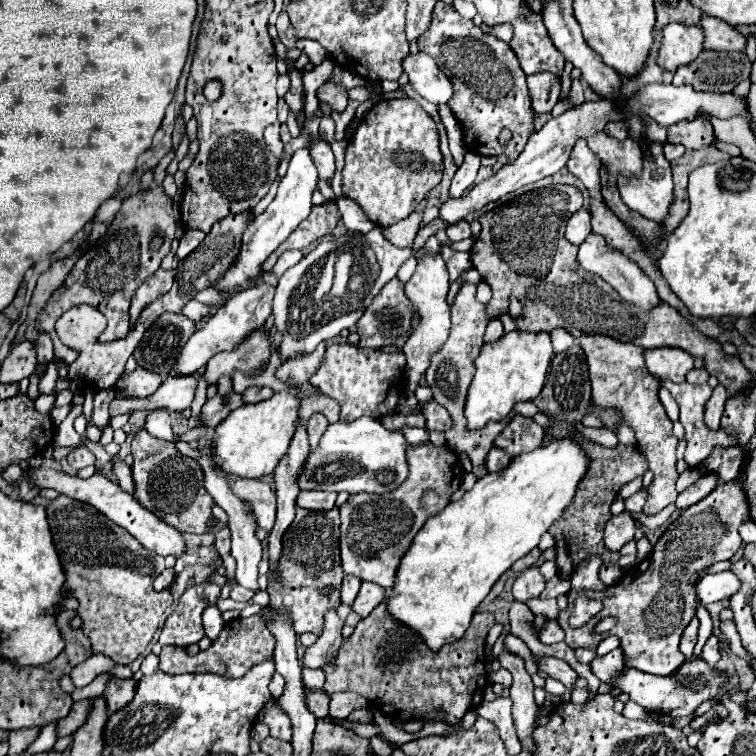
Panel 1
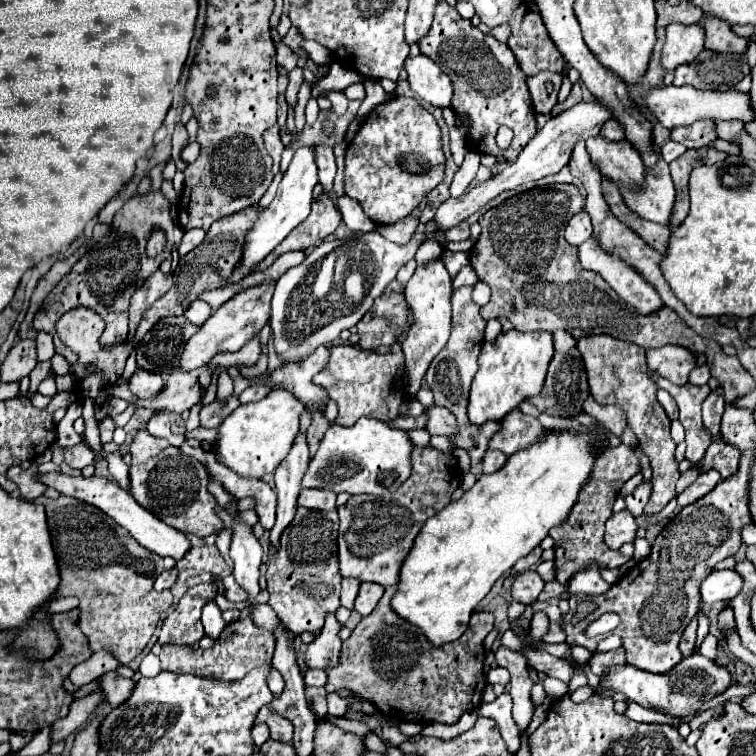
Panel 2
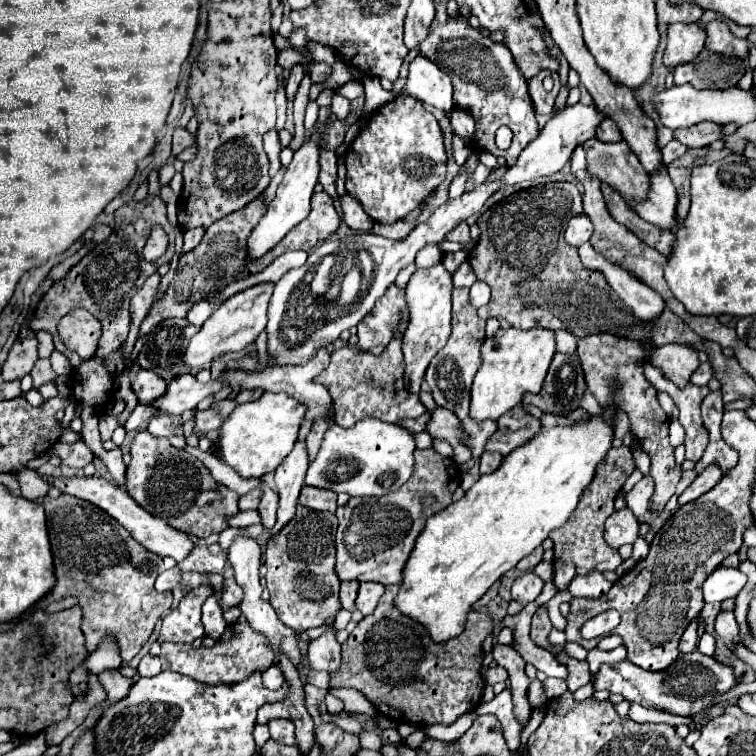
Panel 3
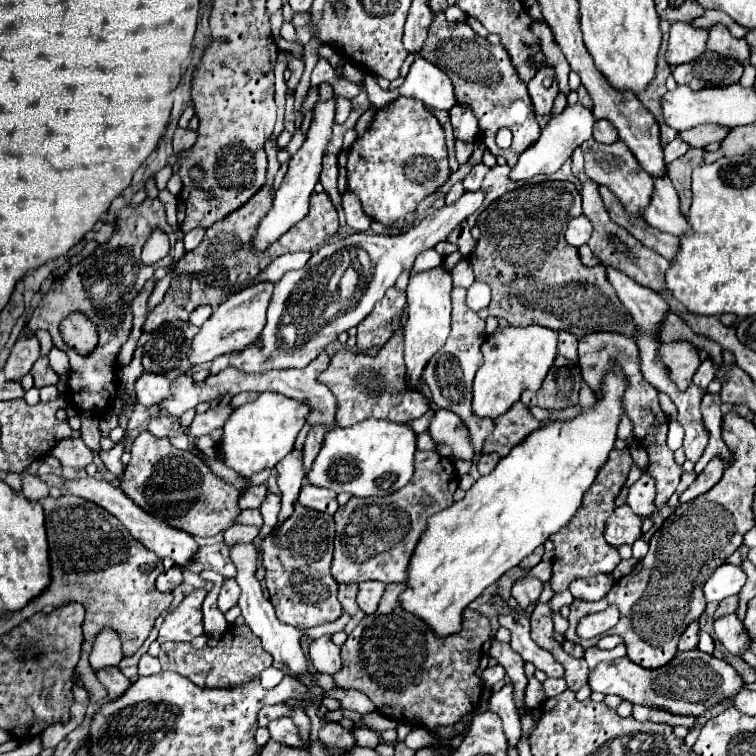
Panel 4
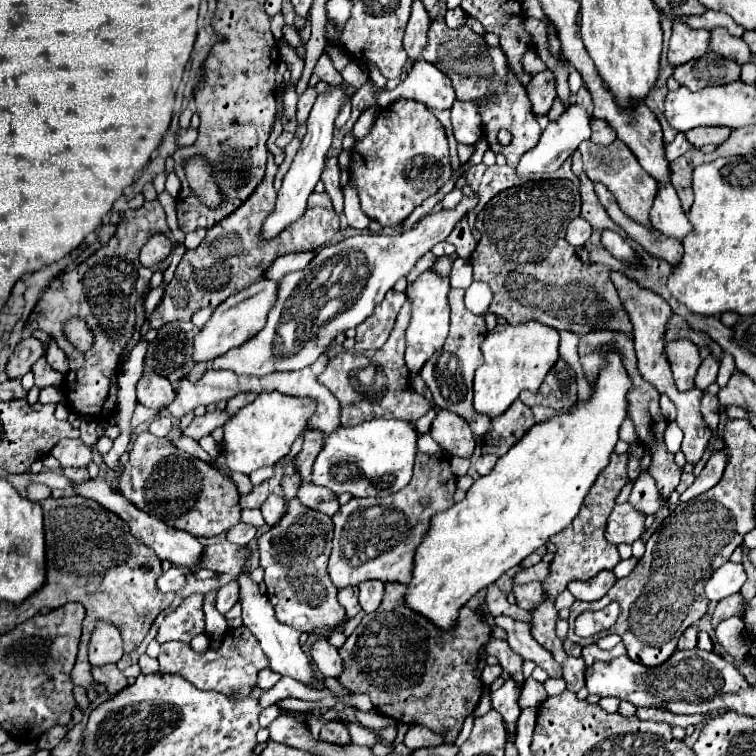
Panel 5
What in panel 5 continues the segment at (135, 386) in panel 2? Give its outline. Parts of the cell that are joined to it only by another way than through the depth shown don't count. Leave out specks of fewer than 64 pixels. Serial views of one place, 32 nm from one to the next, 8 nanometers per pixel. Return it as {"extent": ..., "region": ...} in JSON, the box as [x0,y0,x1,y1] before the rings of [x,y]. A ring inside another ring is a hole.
{"extent":[136,374,176,412],"region":[[[144,374],[136,384],[136,394],[142,406],[154,408],[156,412],[164,412],[176,398],[176,390],[172,388],[170,380],[160,374]]]}

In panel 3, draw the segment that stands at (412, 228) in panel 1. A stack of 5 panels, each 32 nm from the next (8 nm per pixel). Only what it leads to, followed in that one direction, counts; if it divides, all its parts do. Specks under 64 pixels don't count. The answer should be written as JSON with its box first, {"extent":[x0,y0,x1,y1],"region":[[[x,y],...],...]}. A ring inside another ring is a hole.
{"extent":[372,220,414,238],"region":[[[404,220],[404,222],[396,222],[396,224],[388,224],[388,228],[372,228],[372,232],[376,232],[376,234],[382,234],[382,236],[386,236],[386,238],[404,238],[410,230],[414,228],[414,222],[408,222],[408,220]]]}

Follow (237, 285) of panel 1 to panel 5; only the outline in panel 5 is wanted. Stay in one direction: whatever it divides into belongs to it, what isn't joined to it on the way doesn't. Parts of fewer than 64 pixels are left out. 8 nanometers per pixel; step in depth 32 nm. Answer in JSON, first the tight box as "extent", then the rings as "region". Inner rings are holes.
{"extent":[264,84,352,240],"region":[[[330,84],[326,92],[318,94],[318,98],[316,98],[316,102],[314,102],[314,106],[312,106],[312,112],[310,112],[310,116],[308,116],[308,122],[306,122],[308,132],[306,132],[306,136],[304,136],[304,140],[302,140],[302,144],[300,144],[300,150],[298,150],[298,154],[296,154],[296,158],[294,158],[290,170],[288,170],[286,176],[284,176],[282,188],[280,188],[280,192],[278,192],[276,208],[274,208],[272,216],[268,216],[266,222],[264,222],[264,238],[266,238],[266,240],[274,238],[274,236],[276,236],[278,232],[282,232],[290,222],[298,220],[298,218],[304,214],[304,210],[306,210],[306,200],[308,200],[308,196],[314,192],[314,186],[316,186],[316,182],[320,180],[320,176],[322,176],[322,172],[324,172],[326,156],[328,156],[328,150],[330,150],[330,144],[332,144],[332,134],[334,134],[334,120],[336,120],[336,116],[340,114],[342,106],[344,106],[344,104],[350,104],[350,100],[352,100],[352,96],[348,94],[346,86],[334,86],[334,84]]]}

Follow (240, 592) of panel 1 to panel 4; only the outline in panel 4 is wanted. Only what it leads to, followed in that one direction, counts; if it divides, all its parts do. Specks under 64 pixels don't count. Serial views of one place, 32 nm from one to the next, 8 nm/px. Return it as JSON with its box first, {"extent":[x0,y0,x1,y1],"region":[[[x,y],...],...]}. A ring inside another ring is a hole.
{"extent":[218,578,240,612],"region":[[[234,578],[226,580],[220,588],[220,596],[218,596],[218,610],[220,612],[228,612],[232,606],[238,604],[238,596],[240,596],[240,586],[236,584]]]}

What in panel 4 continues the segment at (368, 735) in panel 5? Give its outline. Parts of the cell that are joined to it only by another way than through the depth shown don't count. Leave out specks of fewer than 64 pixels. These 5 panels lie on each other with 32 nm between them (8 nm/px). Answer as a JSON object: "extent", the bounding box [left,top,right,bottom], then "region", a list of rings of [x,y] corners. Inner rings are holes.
{"extent":[352,726,380,748],"region":[[[354,726],[352,728],[352,734],[354,734],[354,740],[358,746],[366,746],[366,748],[376,748],[376,744],[380,742],[380,736],[370,730],[370,728],[364,728],[364,726]]]}

